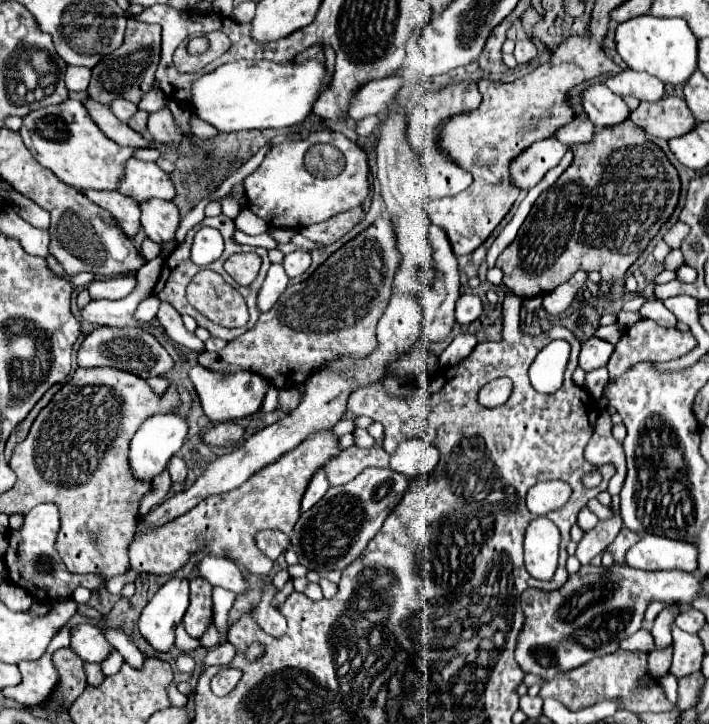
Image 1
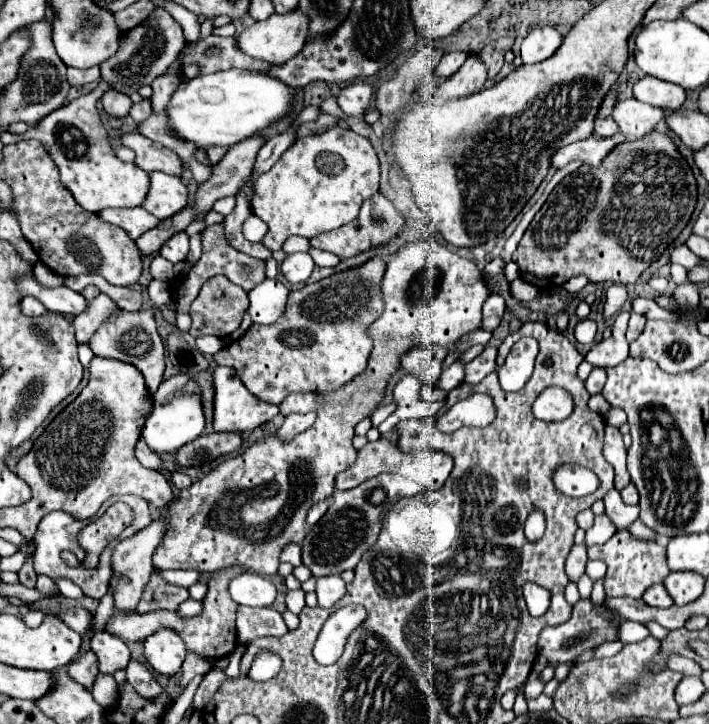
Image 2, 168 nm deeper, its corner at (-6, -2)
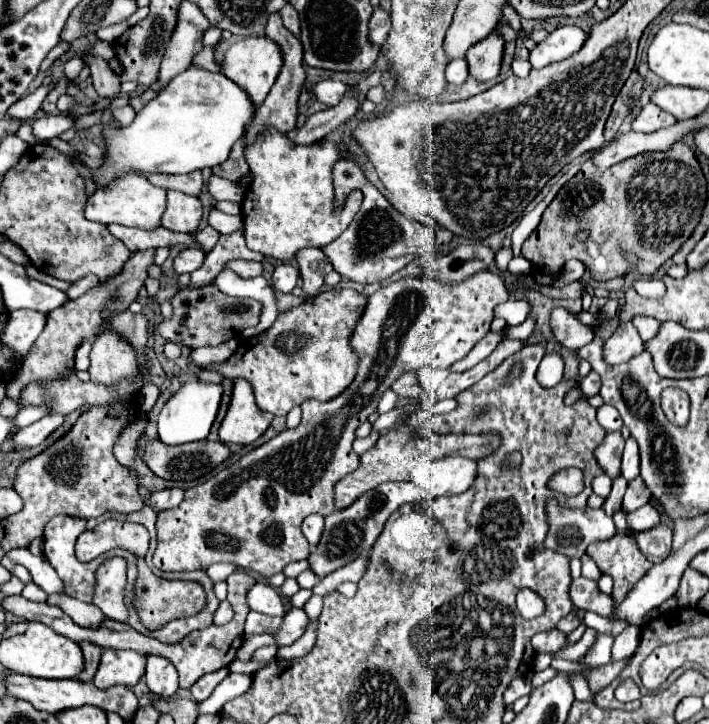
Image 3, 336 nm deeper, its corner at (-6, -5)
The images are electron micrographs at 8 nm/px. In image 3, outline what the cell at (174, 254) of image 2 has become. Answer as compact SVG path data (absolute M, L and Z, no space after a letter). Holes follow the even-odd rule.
M185 248L177 254L177 258L173 260L173 268L177 274L183 272L193 272L195 268L199 268L199 264L203 264L203 252L199 248Z

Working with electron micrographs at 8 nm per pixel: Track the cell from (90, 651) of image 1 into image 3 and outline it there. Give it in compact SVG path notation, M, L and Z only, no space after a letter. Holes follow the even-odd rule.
M107 648L101 654L101 664L93 684L97 688L109 688L115 684L135 686L145 672L145 656L133 650Z

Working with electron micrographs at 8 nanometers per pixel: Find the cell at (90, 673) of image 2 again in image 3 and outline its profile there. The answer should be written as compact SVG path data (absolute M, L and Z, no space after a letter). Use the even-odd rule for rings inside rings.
M83 642L83 644L81 644L81 650L83 650L83 658L85 658L85 668L83 668L83 672L79 674L79 680L91 682L93 676L95 676L95 672L97 672L97 666L99 666L101 648L95 646L95 644Z

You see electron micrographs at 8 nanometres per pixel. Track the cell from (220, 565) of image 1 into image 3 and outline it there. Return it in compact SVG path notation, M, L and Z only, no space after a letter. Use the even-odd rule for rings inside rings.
M257 582L247 592L247 604L251 610L269 614L269 616L283 616L285 610L281 606L281 596L275 588L271 588L265 582Z

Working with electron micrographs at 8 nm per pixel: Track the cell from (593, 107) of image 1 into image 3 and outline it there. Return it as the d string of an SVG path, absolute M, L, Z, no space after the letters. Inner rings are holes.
M649 102L649 104L643 106L643 108L639 110L639 114L633 118L631 128L633 128L635 132L655 132L655 130L667 128L667 126L671 126L671 124L675 124L675 122L677 122L675 116L667 114L665 110L657 108L655 104Z

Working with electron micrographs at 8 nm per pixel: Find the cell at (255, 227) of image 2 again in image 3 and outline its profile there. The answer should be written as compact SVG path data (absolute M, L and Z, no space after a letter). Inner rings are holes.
M215 208L209 214L209 224L221 234L233 234L233 232L243 230L243 218L241 216L225 216L223 212L219 212Z

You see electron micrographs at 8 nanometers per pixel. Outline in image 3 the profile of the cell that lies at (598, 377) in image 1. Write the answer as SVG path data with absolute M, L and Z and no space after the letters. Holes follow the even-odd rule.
M591 370L591 372L589 372L589 376L581 380L581 390L583 390L583 394L585 394L587 398L591 398L591 396L597 396L597 394L599 394L599 388L601 388L599 374Z

